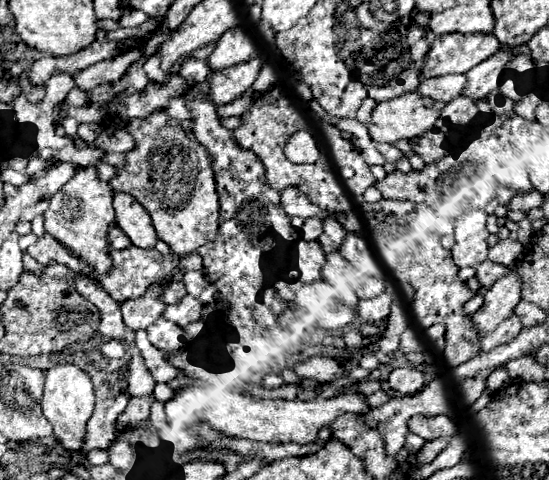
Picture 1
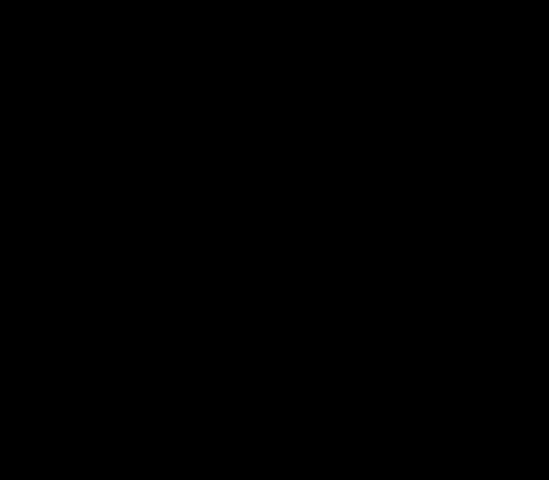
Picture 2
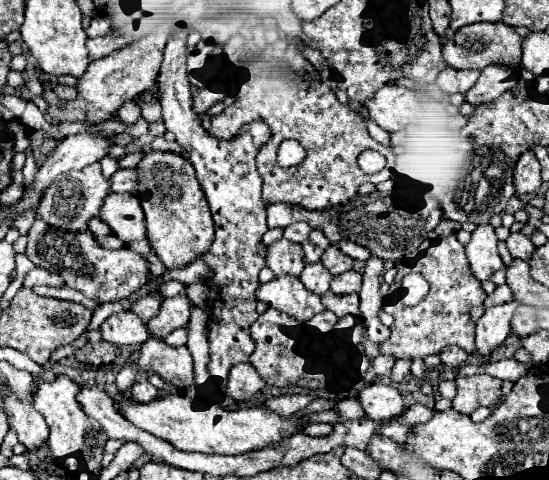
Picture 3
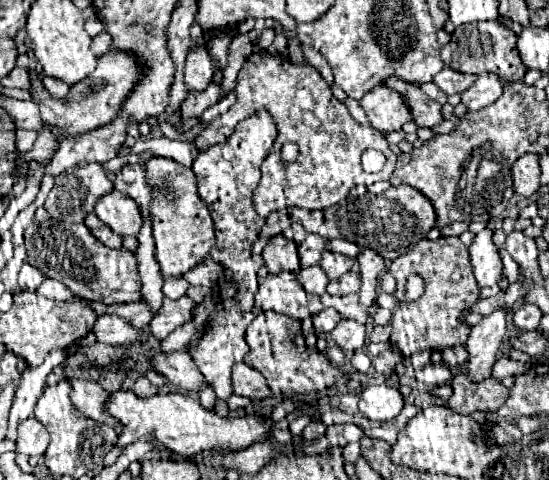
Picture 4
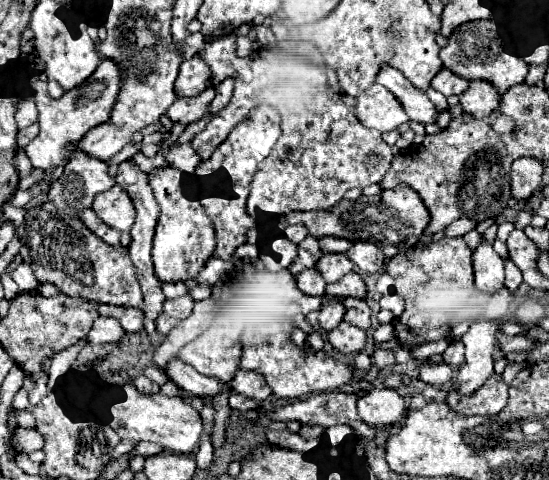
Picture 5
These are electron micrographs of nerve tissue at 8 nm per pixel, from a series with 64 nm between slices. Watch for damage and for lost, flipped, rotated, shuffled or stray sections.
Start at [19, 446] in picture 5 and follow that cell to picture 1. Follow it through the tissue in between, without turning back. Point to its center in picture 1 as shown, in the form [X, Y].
[6, 398]

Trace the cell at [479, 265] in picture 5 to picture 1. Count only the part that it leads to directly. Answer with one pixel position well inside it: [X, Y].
[472, 242]

